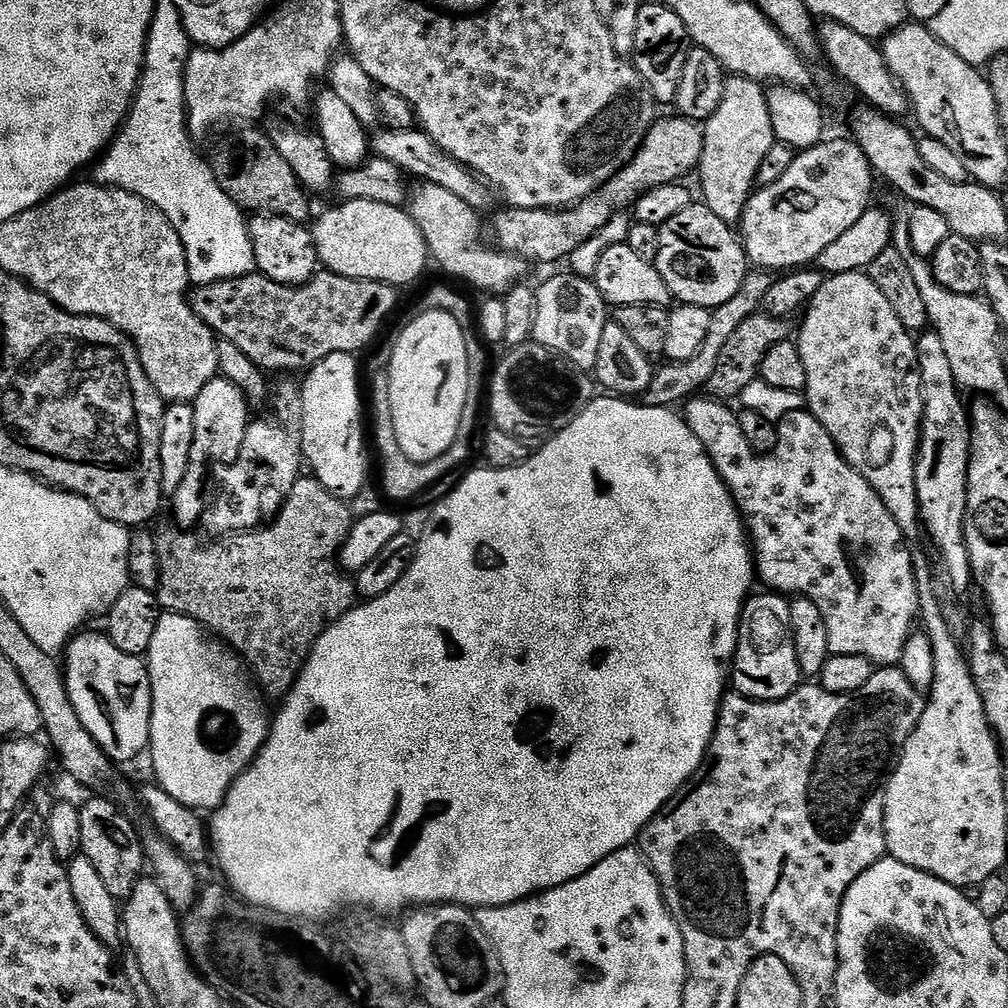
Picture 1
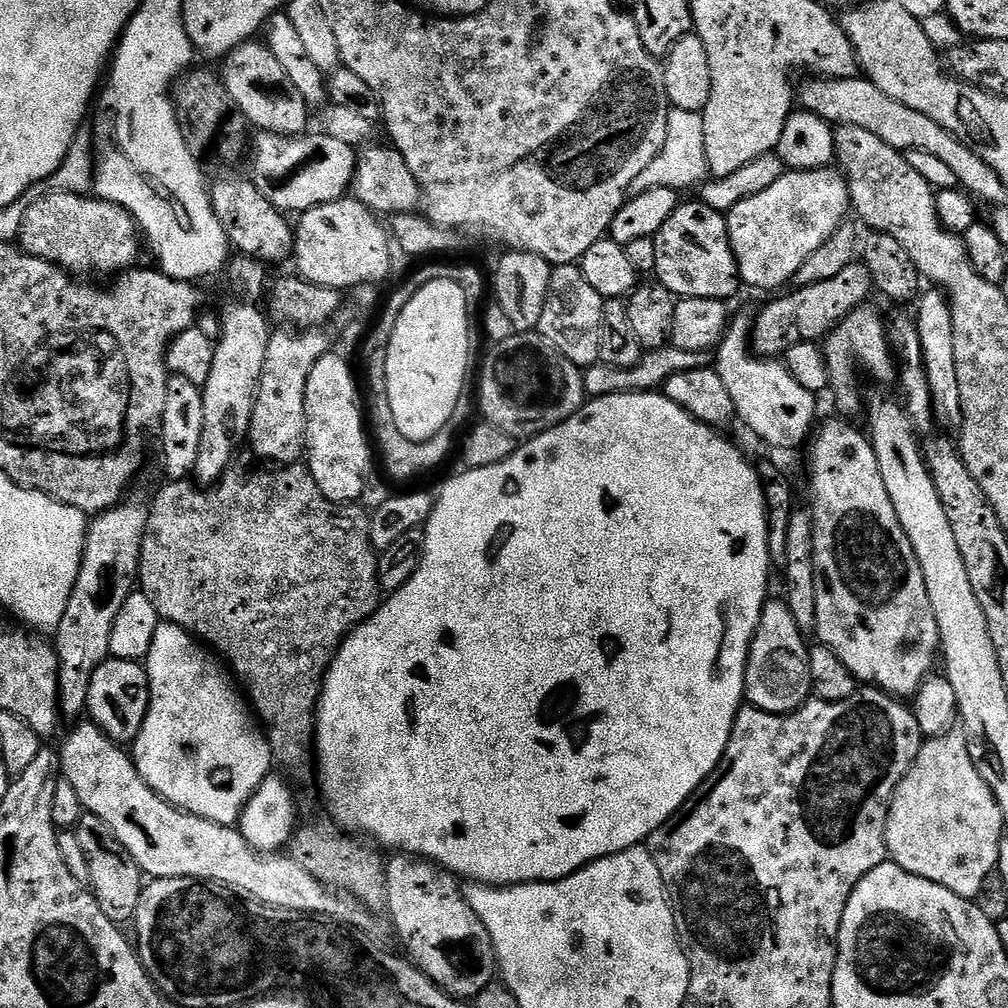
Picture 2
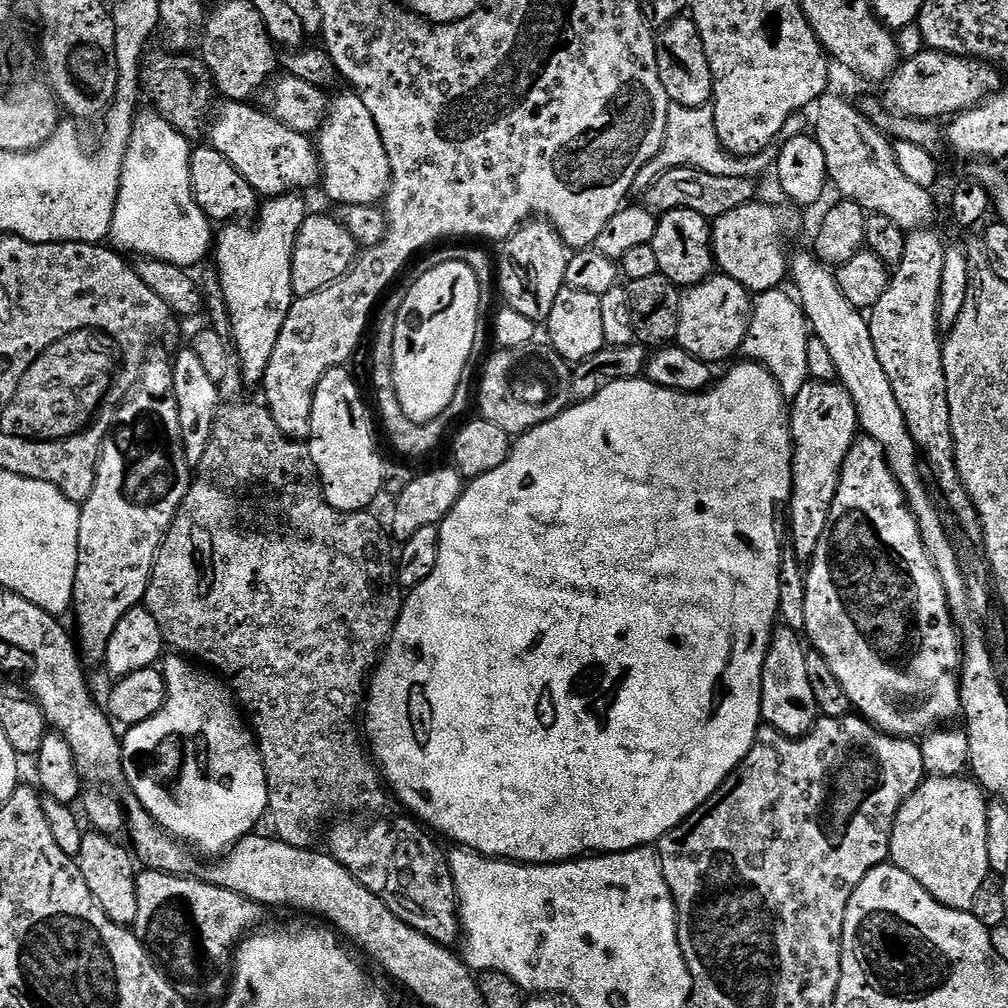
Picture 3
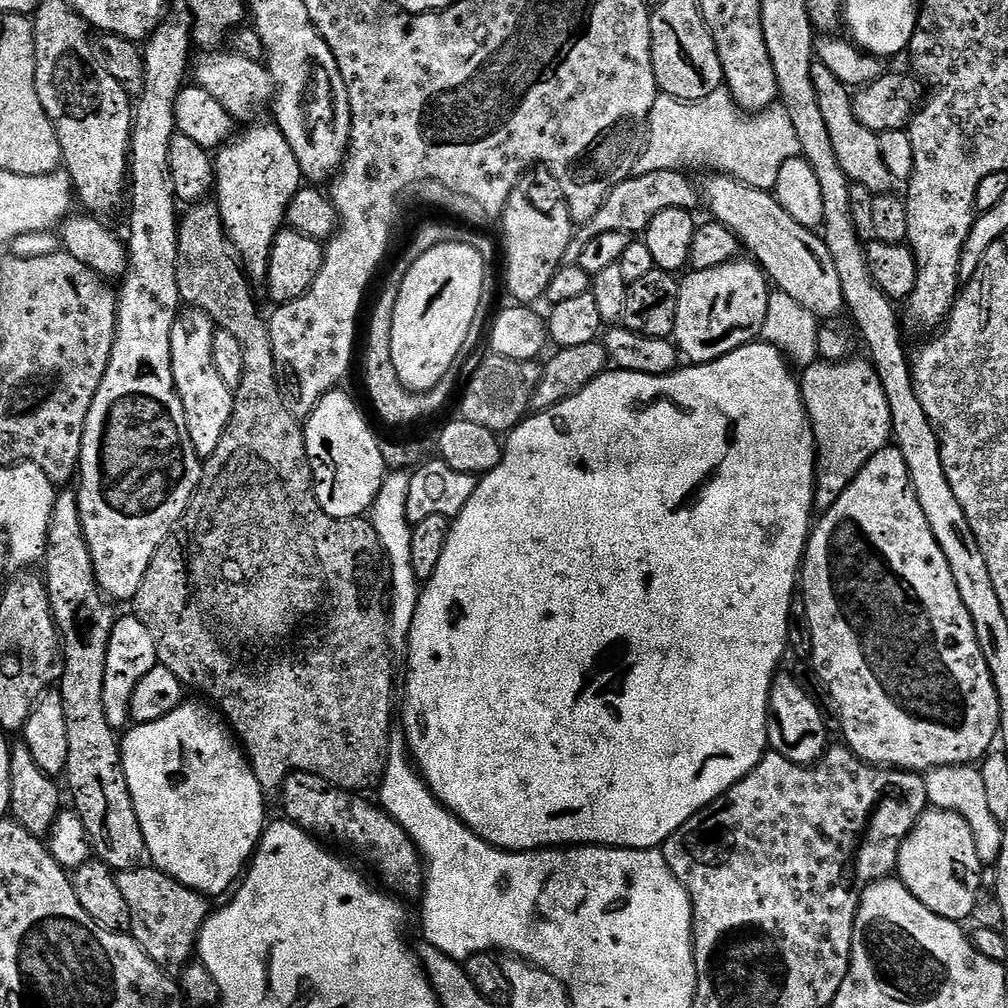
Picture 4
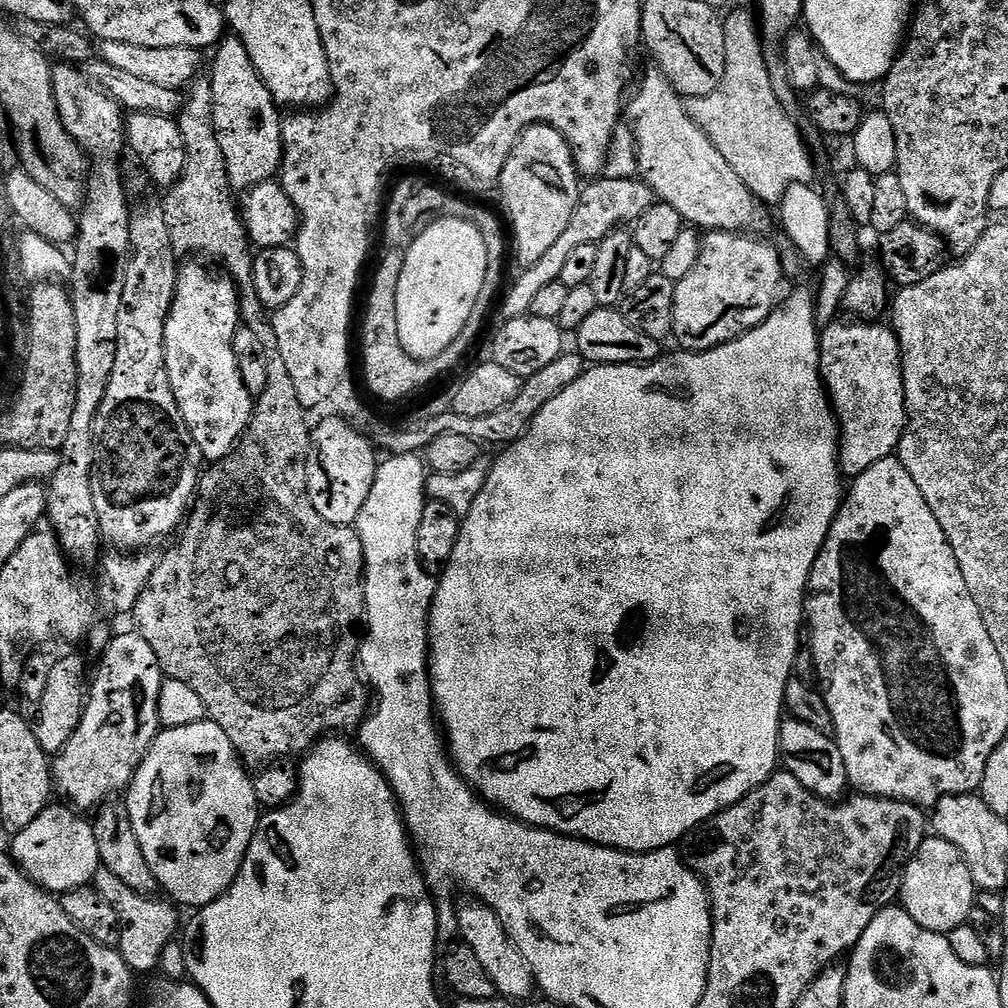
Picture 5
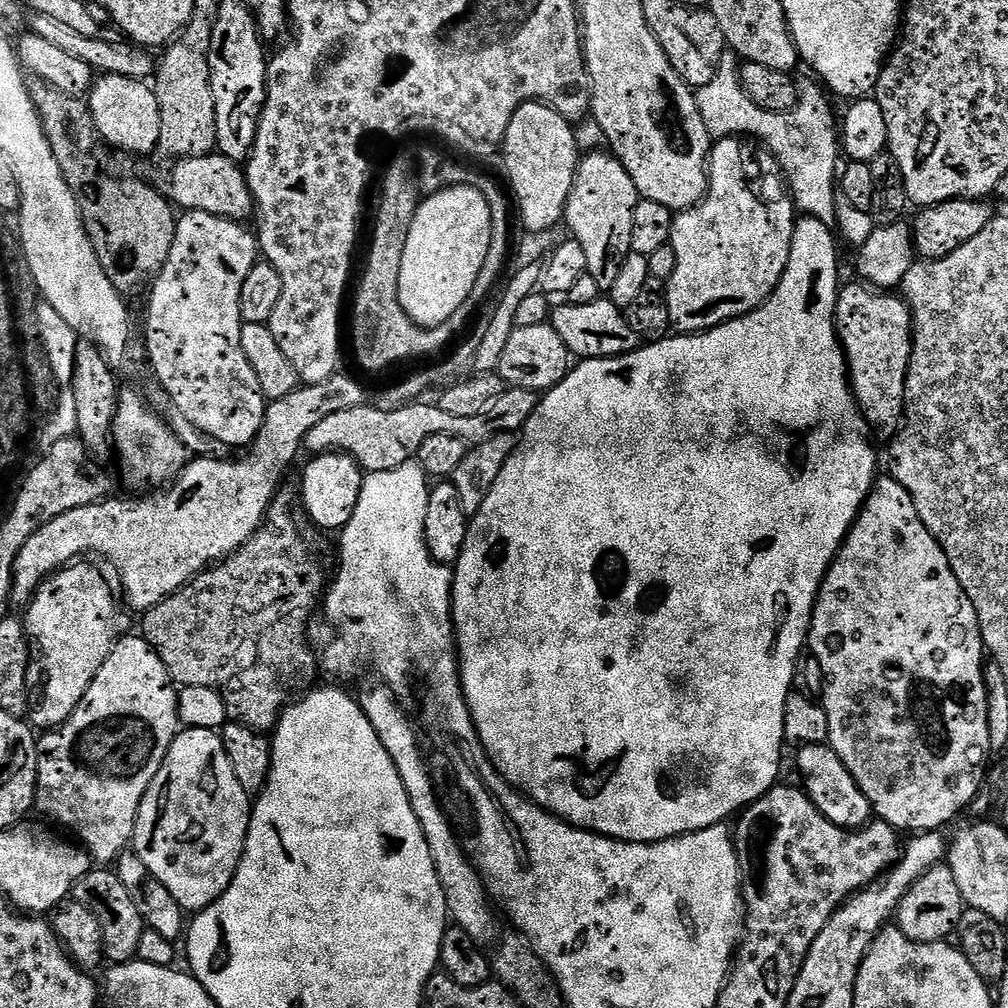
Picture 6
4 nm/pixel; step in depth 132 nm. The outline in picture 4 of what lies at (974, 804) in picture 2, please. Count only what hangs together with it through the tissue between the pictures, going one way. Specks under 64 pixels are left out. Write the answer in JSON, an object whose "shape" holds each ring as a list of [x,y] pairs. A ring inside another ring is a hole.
{"shape":[[[941,808],[921,814],[920,821],[902,842],[896,863],[899,880],[926,910],[934,910],[934,914],[957,922],[971,917],[975,898],[982,891],[980,871],[978,846],[974,846],[974,834],[970,834],[966,818]]]}

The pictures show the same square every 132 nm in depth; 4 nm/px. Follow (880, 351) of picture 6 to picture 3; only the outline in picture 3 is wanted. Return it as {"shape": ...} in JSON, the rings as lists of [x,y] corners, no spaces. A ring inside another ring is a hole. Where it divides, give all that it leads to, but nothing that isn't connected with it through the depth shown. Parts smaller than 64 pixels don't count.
{"shape":[[[808,379],[802,390],[790,402],[792,418],[792,493],[786,502],[786,528],[792,531],[792,548],[803,562],[811,561],[826,522],[830,522],[830,510],[838,494],[838,482],[846,454],[860,432],[858,414],[854,402],[844,385],[837,382],[818,382]]]}

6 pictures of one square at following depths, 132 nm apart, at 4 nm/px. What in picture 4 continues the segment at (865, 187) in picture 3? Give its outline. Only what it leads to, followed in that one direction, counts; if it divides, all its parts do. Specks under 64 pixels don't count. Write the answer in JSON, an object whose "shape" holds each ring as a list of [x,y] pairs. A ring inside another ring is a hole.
{"shape":[[[817,60],[813,61],[811,66],[811,77],[814,78],[814,90],[815,94],[818,95],[818,106],[822,109],[822,118],[826,121],[826,127],[830,129],[830,139],[834,146],[834,154],[838,154],[838,163],[842,165],[842,170],[846,170],[848,179],[853,184],[866,186],[866,190],[870,190],[873,194],[887,193],[891,189],[888,187],[893,187],[894,181],[890,170],[886,170],[886,164],[882,162],[882,150],[878,150],[880,137],[877,133],[866,130],[866,126],[862,126],[862,122],[858,122],[858,118],[854,118],[852,94],[849,87],[836,78],[825,64]]]}

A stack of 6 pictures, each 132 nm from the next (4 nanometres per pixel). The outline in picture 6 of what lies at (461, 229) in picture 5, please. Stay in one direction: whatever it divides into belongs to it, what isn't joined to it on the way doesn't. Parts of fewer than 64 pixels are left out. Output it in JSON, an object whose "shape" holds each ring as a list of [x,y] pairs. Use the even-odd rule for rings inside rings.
{"shape":[[[466,184],[445,186],[421,199],[408,237],[404,239],[402,270],[398,274],[398,298],[402,302],[402,310],[406,310],[415,324],[423,328],[438,326],[446,322],[446,318],[466,302],[466,298],[470,298],[470,290],[474,290],[478,274],[486,262],[486,253],[490,250],[491,233],[490,206],[486,206],[486,198],[478,194],[476,188],[469,188]]]}

